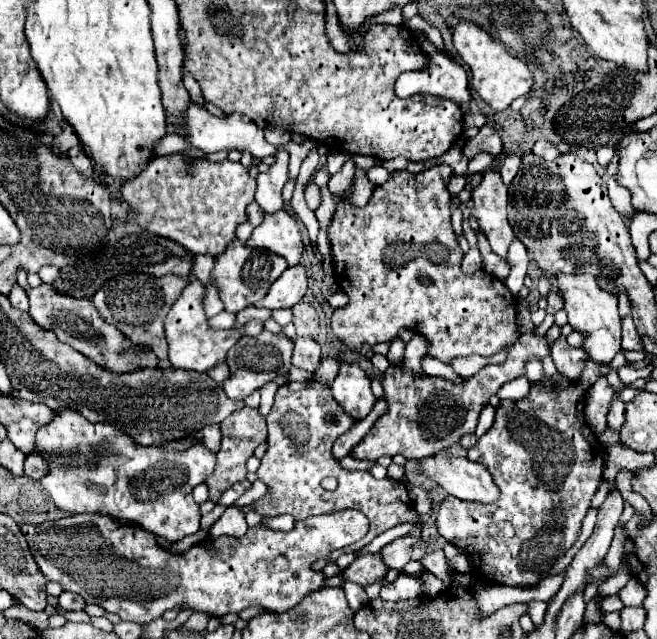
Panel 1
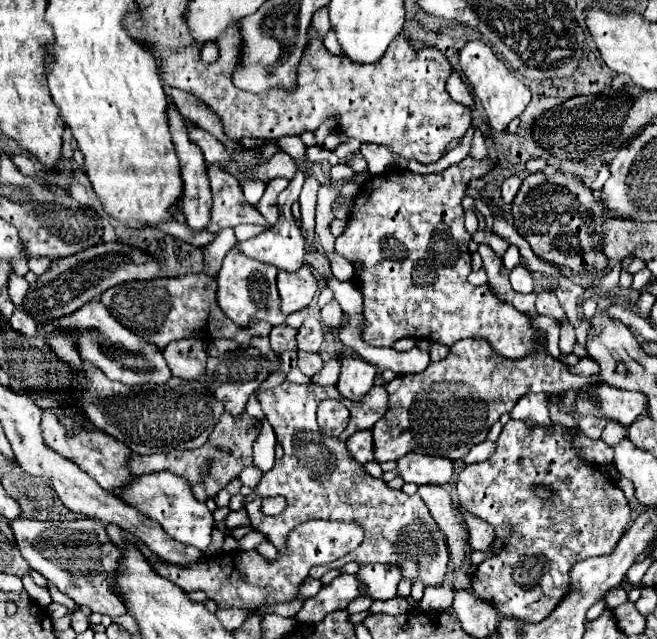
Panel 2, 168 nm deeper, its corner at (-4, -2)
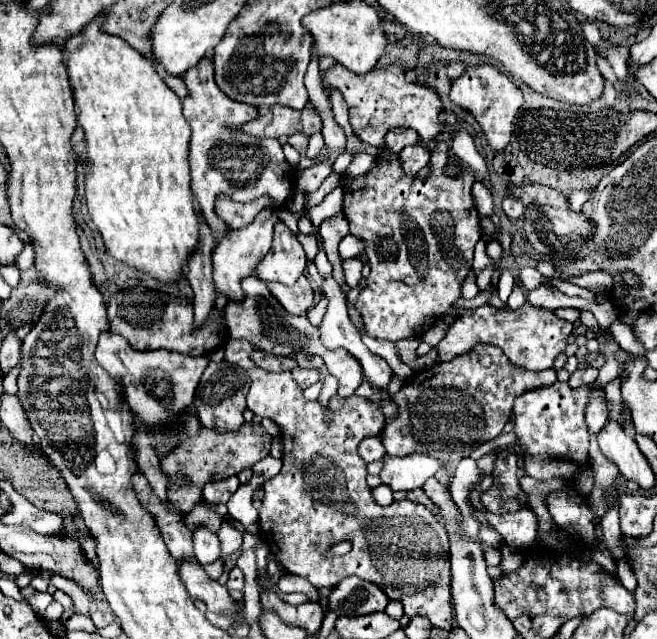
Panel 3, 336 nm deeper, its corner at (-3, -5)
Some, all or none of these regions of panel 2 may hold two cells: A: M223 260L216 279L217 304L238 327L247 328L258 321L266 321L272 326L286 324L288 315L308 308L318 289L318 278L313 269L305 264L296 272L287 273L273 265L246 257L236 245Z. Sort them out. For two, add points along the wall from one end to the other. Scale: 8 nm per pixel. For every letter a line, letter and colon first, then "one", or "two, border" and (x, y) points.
A: two, border (279, 270), (275, 276), (277, 293), (280, 299), (279, 306), (280, 310), (287, 315)

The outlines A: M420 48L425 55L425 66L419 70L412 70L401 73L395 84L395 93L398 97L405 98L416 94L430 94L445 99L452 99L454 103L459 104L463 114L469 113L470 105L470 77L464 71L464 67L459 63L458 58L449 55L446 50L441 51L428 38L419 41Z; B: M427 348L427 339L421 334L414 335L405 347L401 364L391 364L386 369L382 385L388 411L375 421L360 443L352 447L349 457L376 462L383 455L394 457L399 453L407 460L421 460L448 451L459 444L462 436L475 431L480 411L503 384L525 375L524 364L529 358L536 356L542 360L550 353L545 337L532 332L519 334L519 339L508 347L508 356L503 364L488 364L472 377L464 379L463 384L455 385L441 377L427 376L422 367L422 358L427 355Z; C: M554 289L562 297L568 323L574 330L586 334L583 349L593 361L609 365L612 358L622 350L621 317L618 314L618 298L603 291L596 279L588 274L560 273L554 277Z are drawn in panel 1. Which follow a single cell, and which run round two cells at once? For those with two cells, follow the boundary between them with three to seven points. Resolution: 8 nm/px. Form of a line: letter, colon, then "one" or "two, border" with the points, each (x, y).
A: one
B: two, border (400, 366), (409, 368), (416, 375), (426, 376)
C: one

